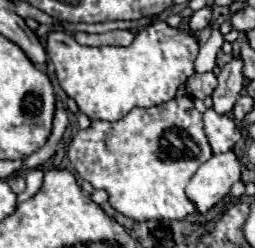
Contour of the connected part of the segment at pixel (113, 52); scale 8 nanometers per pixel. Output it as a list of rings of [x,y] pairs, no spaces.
[[[155,20],[149,26],[145,26],[127,48],[81,46],[67,30],[53,30],[49,32],[47,38],[47,54],[55,66],[55,74],[63,92],[77,102],[79,112],[87,114],[89,120],[105,120],[105,122],[117,122],[137,106],[149,108],[173,100],[177,96],[177,90],[185,84],[185,80],[195,74],[193,62],[197,58],[197,52],[199,52],[199,44],[195,34],[169,28],[163,20]]]

